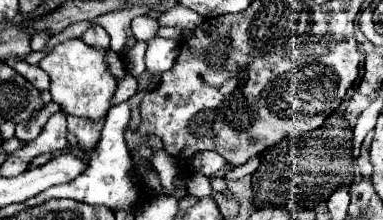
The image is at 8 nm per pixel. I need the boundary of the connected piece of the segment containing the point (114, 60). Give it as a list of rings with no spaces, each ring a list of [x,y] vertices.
[[[110,50],[110,54],[108,54],[108,68],[110,68],[110,72],[120,80],[120,78],[124,76],[124,72],[126,72],[124,58],[122,58],[120,54],[114,54],[114,52]]]

